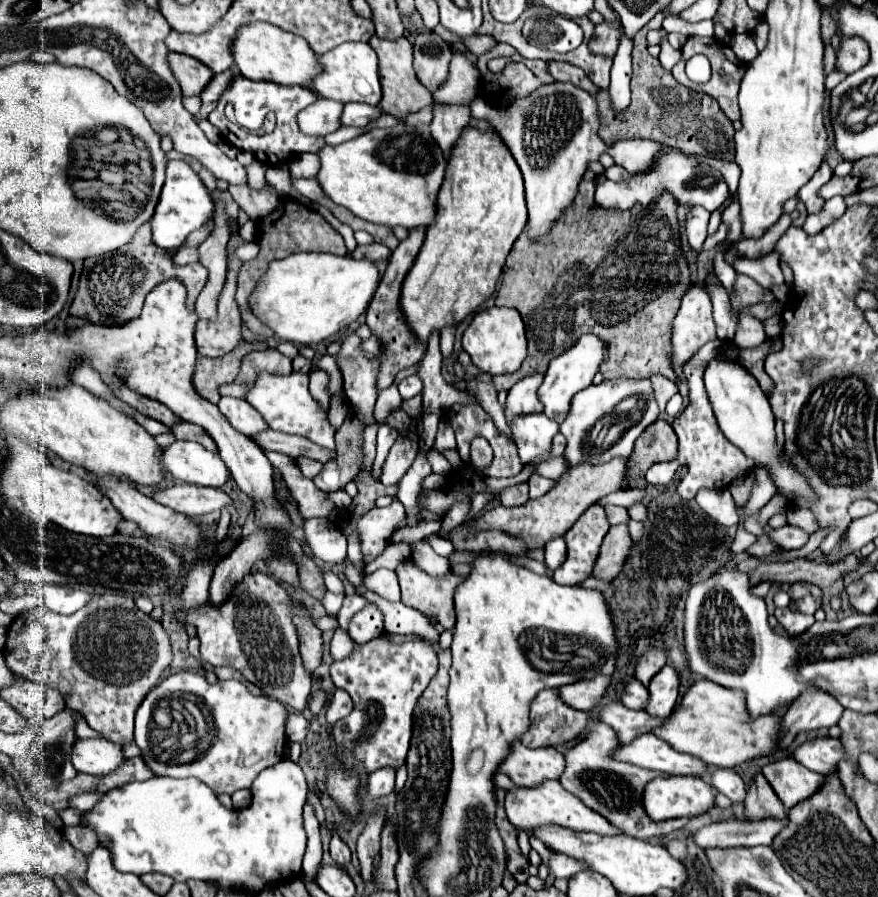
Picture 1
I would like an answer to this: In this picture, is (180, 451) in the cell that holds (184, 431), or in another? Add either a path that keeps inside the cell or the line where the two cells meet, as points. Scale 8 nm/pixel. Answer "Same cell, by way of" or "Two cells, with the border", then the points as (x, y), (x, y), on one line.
Two cells, with the border (176, 440), (198, 442), (198, 444), (201, 444), (204, 448), (206, 448), (206, 450), (209, 450), (210, 452), (217, 451)

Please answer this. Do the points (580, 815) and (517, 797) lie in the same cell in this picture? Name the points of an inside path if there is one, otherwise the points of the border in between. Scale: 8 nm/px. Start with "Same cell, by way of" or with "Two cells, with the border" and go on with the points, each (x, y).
Same cell, by way of (581, 811)

